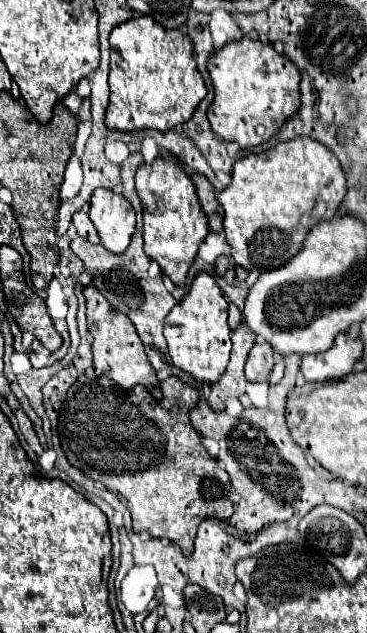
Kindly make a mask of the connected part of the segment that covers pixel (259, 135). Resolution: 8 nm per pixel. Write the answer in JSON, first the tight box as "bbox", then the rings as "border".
{"bbox":[209,37,301,147],"border":[[[243,37],[219,49],[209,59],[209,75],[215,87],[215,101],[209,107],[209,123],[223,141],[237,141],[241,147],[253,147],[273,137],[301,105],[301,73],[295,63],[279,55],[269,43]]]}

